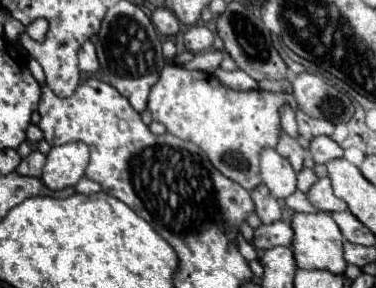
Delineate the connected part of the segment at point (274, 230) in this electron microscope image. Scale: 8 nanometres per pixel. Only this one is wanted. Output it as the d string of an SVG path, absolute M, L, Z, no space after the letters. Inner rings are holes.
M282 220L268 226L262 224L254 230L252 246L258 250L268 250L274 246L290 246L290 244L292 244L292 228Z

